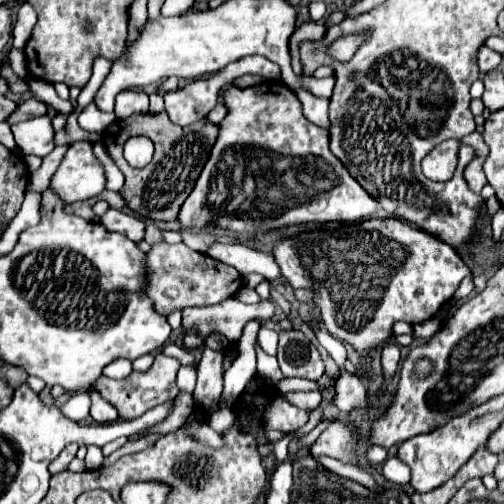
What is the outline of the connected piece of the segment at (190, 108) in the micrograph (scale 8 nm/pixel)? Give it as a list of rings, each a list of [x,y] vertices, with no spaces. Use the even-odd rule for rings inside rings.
[[[248,56],[248,58],[240,58],[228,66],[224,66],[222,70],[218,70],[216,74],[208,76],[208,78],[202,78],[202,80],[194,80],[194,82],[188,82],[184,88],[178,88],[174,92],[168,92],[164,94],[164,100],[166,100],[166,112],[170,116],[170,120],[174,124],[180,124],[180,126],[190,126],[202,118],[208,116],[208,112],[216,106],[216,100],[220,96],[220,92],[224,88],[228,88],[236,78],[244,76],[244,74],[258,74],[258,76],[264,76],[264,78],[278,78],[280,76],[280,70],[278,66],[274,66],[274,62],[270,62],[268,58],[264,56]]]

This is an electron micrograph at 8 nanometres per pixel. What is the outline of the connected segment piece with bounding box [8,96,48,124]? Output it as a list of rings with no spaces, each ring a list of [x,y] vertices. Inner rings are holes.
[[[32,96],[14,110],[14,114],[8,118],[8,124],[18,124],[18,122],[24,122],[24,120],[32,120],[32,118],[44,116],[46,112],[48,112],[48,106],[42,100]]]

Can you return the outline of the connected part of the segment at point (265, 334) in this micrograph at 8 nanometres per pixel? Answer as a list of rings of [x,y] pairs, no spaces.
[[[261,327],[258,333],[258,343],[269,355],[276,355],[278,347],[278,333]]]

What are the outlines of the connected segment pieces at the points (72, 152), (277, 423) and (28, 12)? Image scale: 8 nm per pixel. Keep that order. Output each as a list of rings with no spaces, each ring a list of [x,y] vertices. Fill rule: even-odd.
[[[76,142],[66,150],[50,188],[68,204],[94,198],[106,188],[104,166],[88,142]]]
[[[276,396],[264,414],[262,426],[282,430],[282,432],[294,432],[294,430],[302,428],[306,422],[308,422],[306,410],[300,410],[300,408],[288,404],[288,400],[284,396]]]
[[[25,1],[18,10],[16,24],[14,24],[14,30],[12,30],[12,46],[16,50],[24,48],[24,44],[30,38],[34,24],[36,24],[36,10]]]

